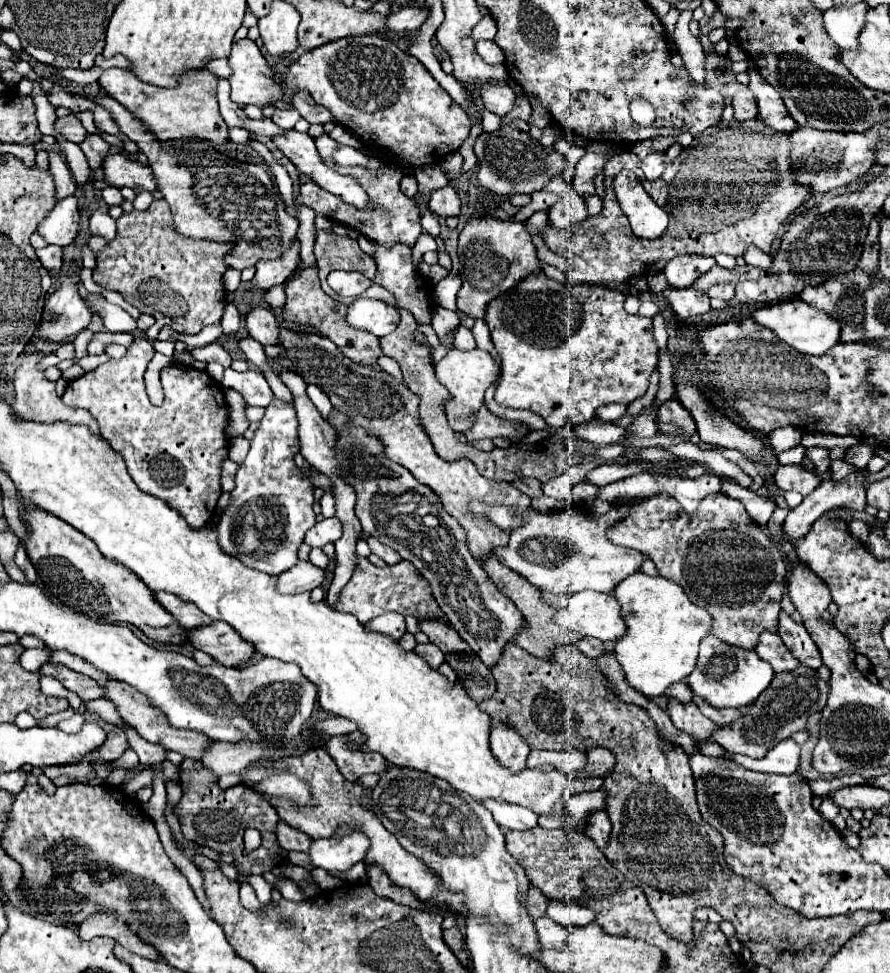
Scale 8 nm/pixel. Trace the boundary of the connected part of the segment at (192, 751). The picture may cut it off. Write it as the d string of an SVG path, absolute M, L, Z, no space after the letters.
M110 681L110 683L106 683L102 689L106 691L106 699L110 699L110 701L114 701L114 703L118 705L120 717L122 717L130 727L136 727L136 731L138 731L146 741L150 741L150 743L158 743L158 745L162 745L162 747L168 749L168 751L176 751L176 753L180 753L180 755L184 755L184 757L192 757L192 759L200 759L200 757L208 751L208 747L214 743L214 741L210 741L206 735L202 735L200 731L190 731L190 729L176 729L176 727L172 727L172 725L168 723L166 715L164 715L158 707L154 707L154 705L150 703L150 699L148 699L146 695L142 695L138 689L128 687L128 683Z

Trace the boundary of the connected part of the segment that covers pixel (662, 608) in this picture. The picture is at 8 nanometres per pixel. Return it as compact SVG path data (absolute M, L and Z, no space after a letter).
M644 573L624 579L614 597L622 603L622 617L626 619L626 633L614 647L626 681L646 697L664 695L672 683L686 679L694 671L698 645L712 629L710 613L696 607L678 583Z

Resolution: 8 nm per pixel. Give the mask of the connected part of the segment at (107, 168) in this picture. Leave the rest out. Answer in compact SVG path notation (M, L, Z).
M122 153L108 155L104 159L104 177L114 187L130 187L136 193L140 191L156 191L156 179L148 165L142 165L140 161L132 161Z

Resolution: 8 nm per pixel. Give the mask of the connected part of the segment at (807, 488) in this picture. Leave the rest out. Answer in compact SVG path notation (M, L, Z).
M780 465L774 477L774 485L780 491L798 491L800 495L810 495L818 487L818 477L806 471L802 465Z

